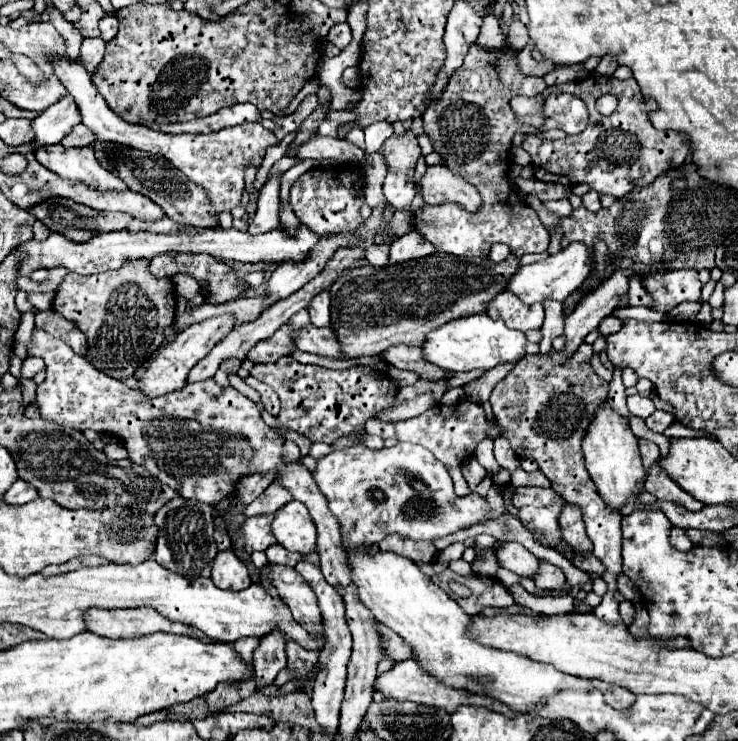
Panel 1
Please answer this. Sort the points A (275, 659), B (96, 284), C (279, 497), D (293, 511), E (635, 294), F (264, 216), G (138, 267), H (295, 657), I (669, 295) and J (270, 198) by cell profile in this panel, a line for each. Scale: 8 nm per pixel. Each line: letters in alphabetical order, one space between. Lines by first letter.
A
B G
C
D
E
F J
H
I

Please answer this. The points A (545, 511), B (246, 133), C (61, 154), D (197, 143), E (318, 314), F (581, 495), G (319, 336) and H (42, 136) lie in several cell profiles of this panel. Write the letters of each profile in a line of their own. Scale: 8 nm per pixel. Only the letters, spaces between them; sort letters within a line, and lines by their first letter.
A
B D
C
E
F
G
H

